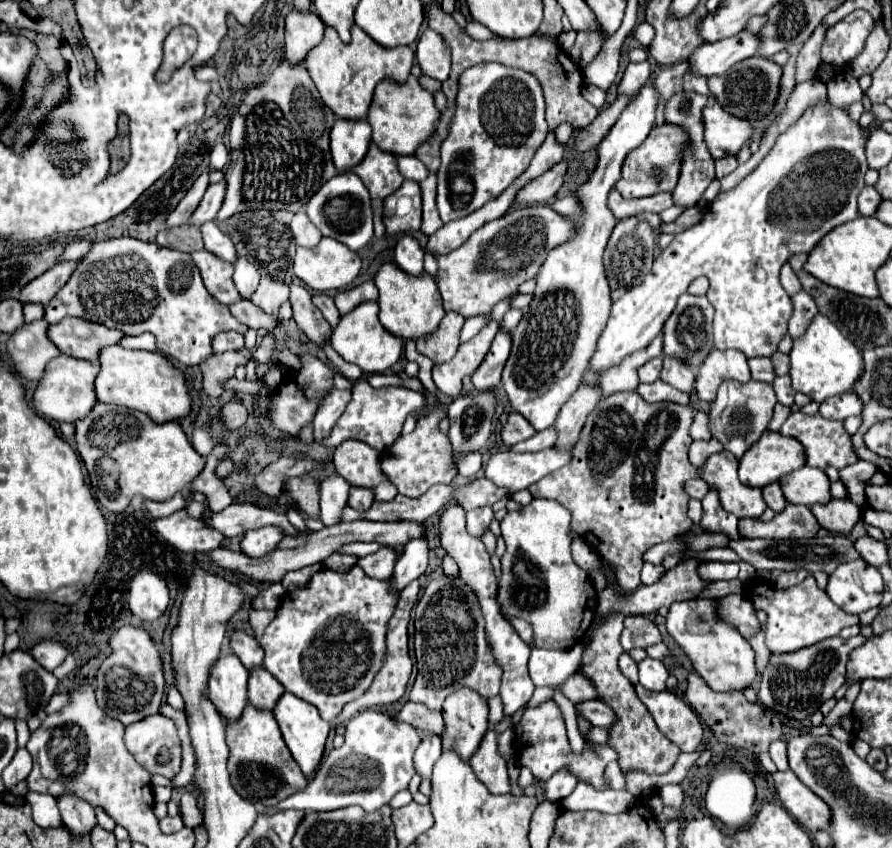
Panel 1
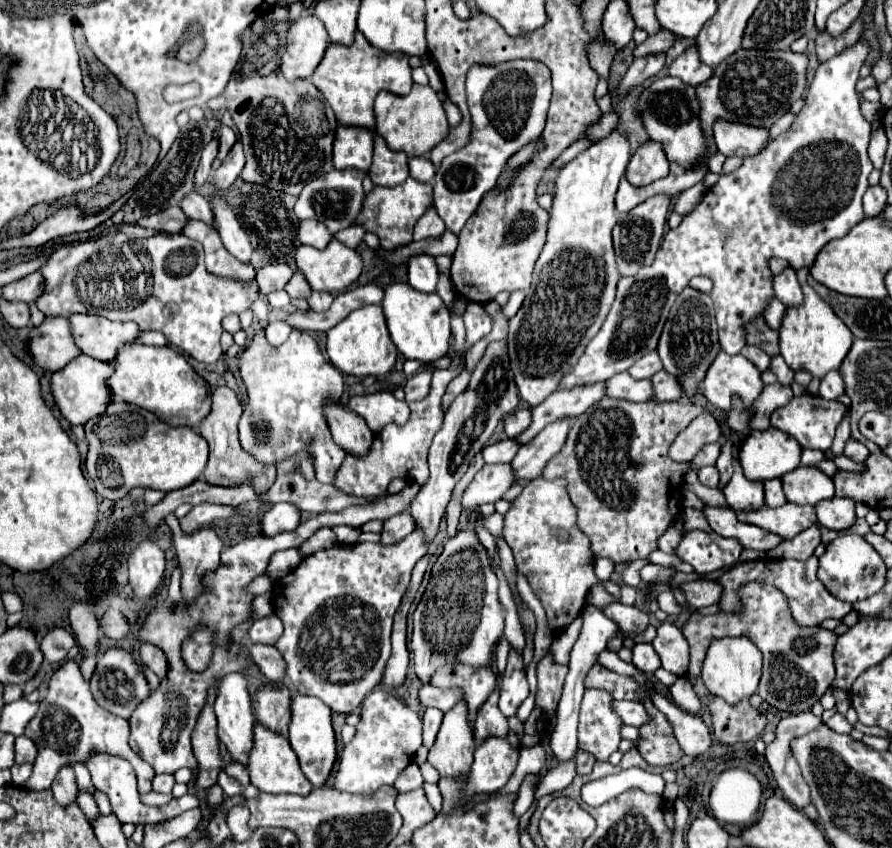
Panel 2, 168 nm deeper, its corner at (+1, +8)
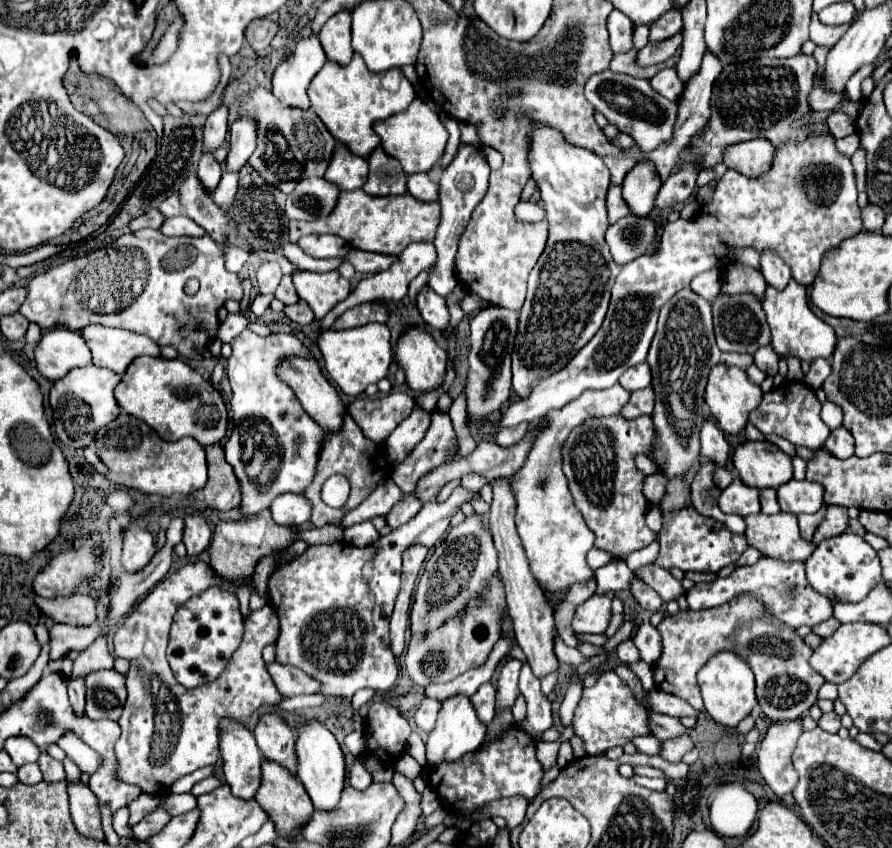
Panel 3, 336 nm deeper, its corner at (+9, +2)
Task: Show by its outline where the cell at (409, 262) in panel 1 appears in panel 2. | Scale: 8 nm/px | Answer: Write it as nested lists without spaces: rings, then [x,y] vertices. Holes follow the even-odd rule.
[[[417,255],[417,259],[409,259],[409,285],[421,293],[437,293],[439,271],[435,259],[429,255]]]

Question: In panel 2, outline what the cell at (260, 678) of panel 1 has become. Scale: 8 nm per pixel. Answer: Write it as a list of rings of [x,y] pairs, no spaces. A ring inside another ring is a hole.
[[[283,683],[277,685],[281,685],[281,691],[269,691],[269,685],[263,685],[259,689],[259,695],[255,695],[251,701],[251,707],[255,719],[263,727],[287,735],[291,721],[291,693]]]

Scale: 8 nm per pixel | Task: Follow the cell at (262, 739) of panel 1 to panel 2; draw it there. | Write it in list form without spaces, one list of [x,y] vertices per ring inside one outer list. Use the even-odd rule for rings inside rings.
[[[259,723],[255,727],[255,747],[253,747],[253,755],[249,757],[247,769],[249,769],[251,783],[263,793],[309,795],[309,791],[311,791],[311,783],[305,779],[305,775],[297,763],[297,755],[293,755],[287,737],[273,735],[273,731],[265,731],[265,727],[261,727]]]

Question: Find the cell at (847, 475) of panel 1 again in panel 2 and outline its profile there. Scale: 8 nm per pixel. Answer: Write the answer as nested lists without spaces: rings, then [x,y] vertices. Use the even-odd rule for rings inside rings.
[[[849,439],[847,443],[845,443],[845,451],[843,451],[849,459],[853,459],[853,461],[865,461],[865,455],[869,455],[869,451],[867,451],[867,447],[863,445],[863,443],[859,443],[859,441],[855,441],[855,439]]]

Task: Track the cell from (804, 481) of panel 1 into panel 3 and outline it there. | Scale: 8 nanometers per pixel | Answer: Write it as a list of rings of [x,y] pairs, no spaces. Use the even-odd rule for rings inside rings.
[[[791,479],[785,485],[777,487],[777,497],[781,511],[801,515],[801,513],[817,513],[823,507],[823,493],[821,485],[815,481],[797,481]]]

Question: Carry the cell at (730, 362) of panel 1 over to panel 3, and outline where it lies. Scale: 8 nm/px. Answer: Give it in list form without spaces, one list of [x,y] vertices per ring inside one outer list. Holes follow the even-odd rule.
[[[715,365],[709,373],[709,381],[705,387],[705,403],[711,409],[711,415],[717,419],[719,427],[727,433],[739,433],[749,421],[749,413],[761,403],[761,387],[753,385],[743,369],[729,367],[729,365]]]

